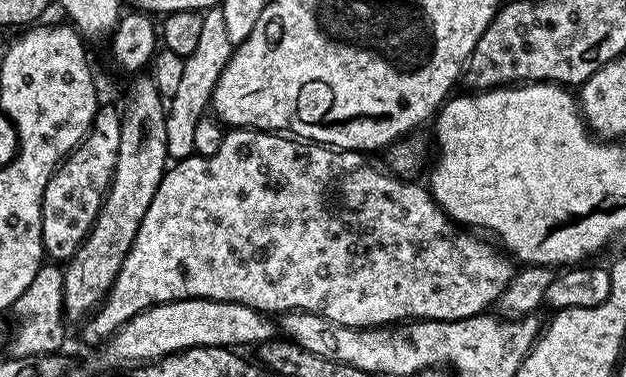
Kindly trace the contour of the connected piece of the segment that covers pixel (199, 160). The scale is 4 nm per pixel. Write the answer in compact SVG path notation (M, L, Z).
M231 128L224 133L221 148L217 149L216 155L192 156L176 161L163 175L157 192L153 192L153 200L149 200L149 212L145 212L145 220L141 220L141 228L137 228L137 236L121 264L121 272L117 272L117 280L113 280L111 291L99 303L94 313L82 323L84 340L94 348L98 347L139 313L145 312L151 306L177 301L180 298L236 302L262 312L304 310L321 316L336 326L360 328L383 328L388 324L402 323L404 320L456 322L490 311L517 273L512 259L490 241L482 242L479 239L482 237L453 224L445 211L437 205L426 185L418 186L415 180L404 180L386 169L378 170L367 158L370 157L353 150L337 150L318 142L288 136L283 132Z

